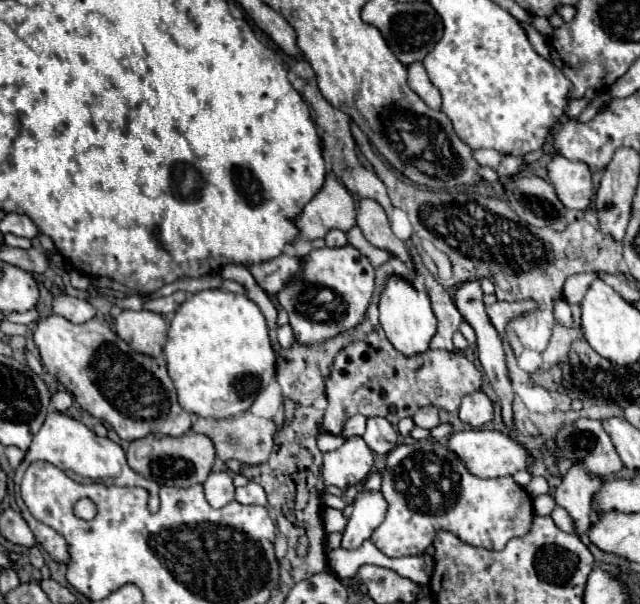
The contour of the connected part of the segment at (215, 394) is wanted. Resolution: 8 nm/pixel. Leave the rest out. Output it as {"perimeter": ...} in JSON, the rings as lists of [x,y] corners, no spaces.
{"perimeter":[[[208,289],[190,295],[176,311],[168,341],[164,345],[164,359],[168,363],[168,375],[178,391],[178,403],[184,411],[212,417],[212,419],[228,419],[240,415],[250,409],[256,395],[270,383],[274,377],[276,353],[270,345],[268,325],[258,309],[258,305],[246,295],[236,295],[222,289]]]}

